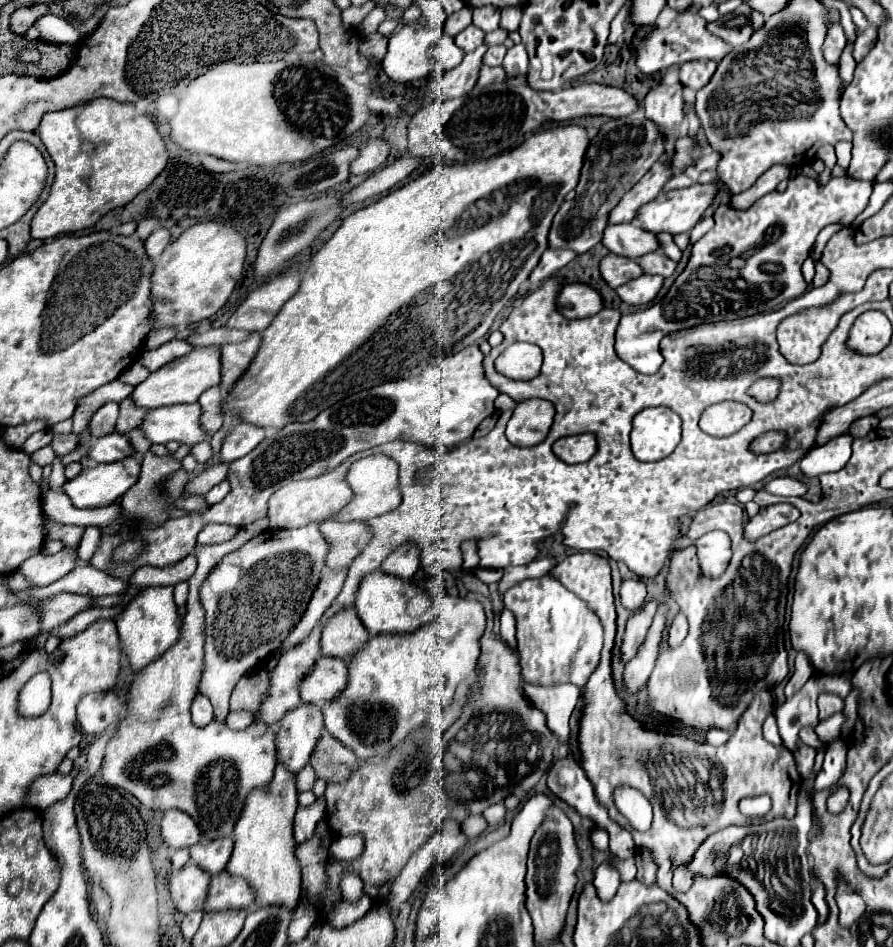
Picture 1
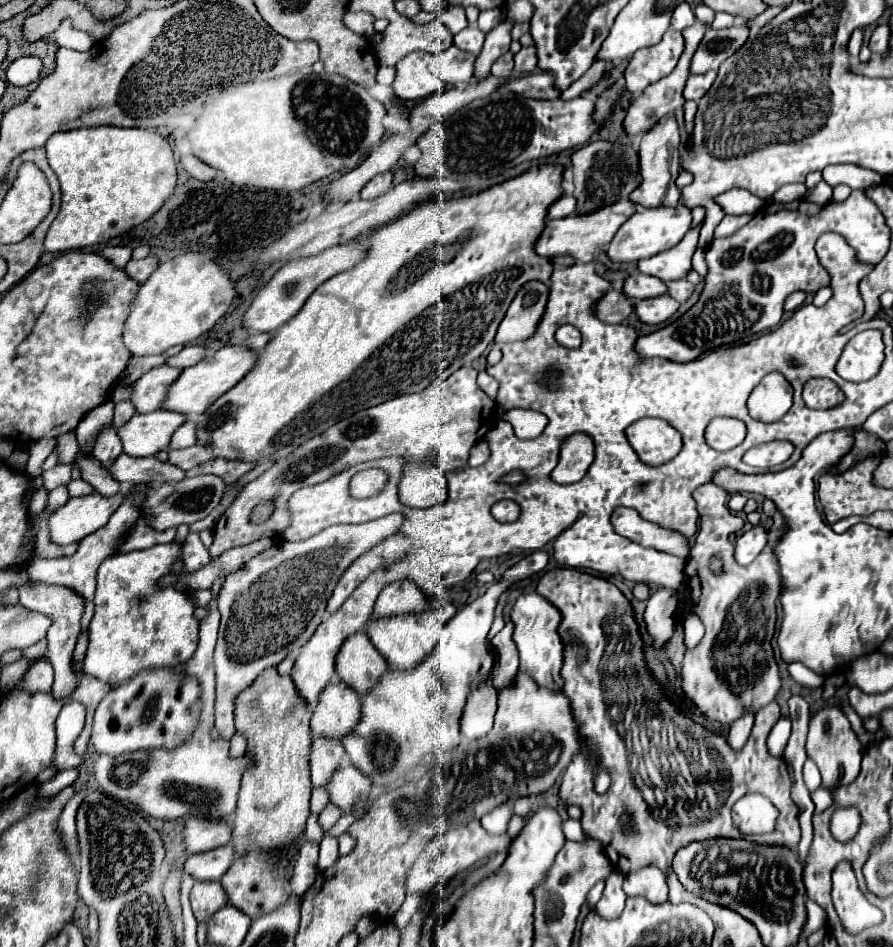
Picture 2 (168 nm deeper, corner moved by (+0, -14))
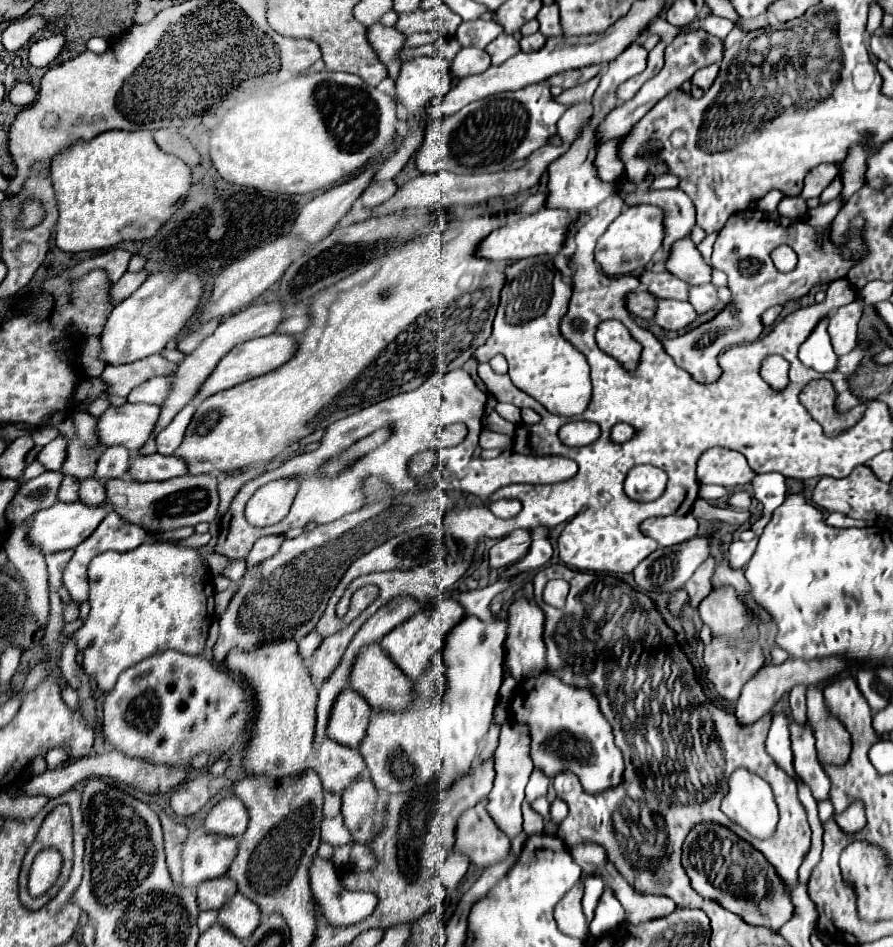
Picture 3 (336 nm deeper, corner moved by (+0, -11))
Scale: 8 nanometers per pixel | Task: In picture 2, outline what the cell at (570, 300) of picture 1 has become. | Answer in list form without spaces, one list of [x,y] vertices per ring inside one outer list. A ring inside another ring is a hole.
[[[610,290],[604,294],[604,298],[596,304],[596,316],[602,322],[610,322],[610,324],[620,324],[622,320],[626,320],[630,314],[634,312],[634,304],[630,298],[626,298],[626,294]]]

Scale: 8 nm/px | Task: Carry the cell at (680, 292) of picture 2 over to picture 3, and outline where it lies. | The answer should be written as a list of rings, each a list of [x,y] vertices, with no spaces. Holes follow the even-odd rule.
[[[710,283],[708,285],[692,285],[692,287],[688,287],[688,301],[696,309],[696,313],[710,311],[718,301],[716,289]]]

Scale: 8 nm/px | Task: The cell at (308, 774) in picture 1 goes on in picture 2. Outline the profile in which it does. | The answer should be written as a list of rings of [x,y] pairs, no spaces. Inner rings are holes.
[[[314,788],[312,790],[312,800],[310,800],[310,810],[312,814],[320,814],[330,802],[330,796],[326,792],[326,788]]]

